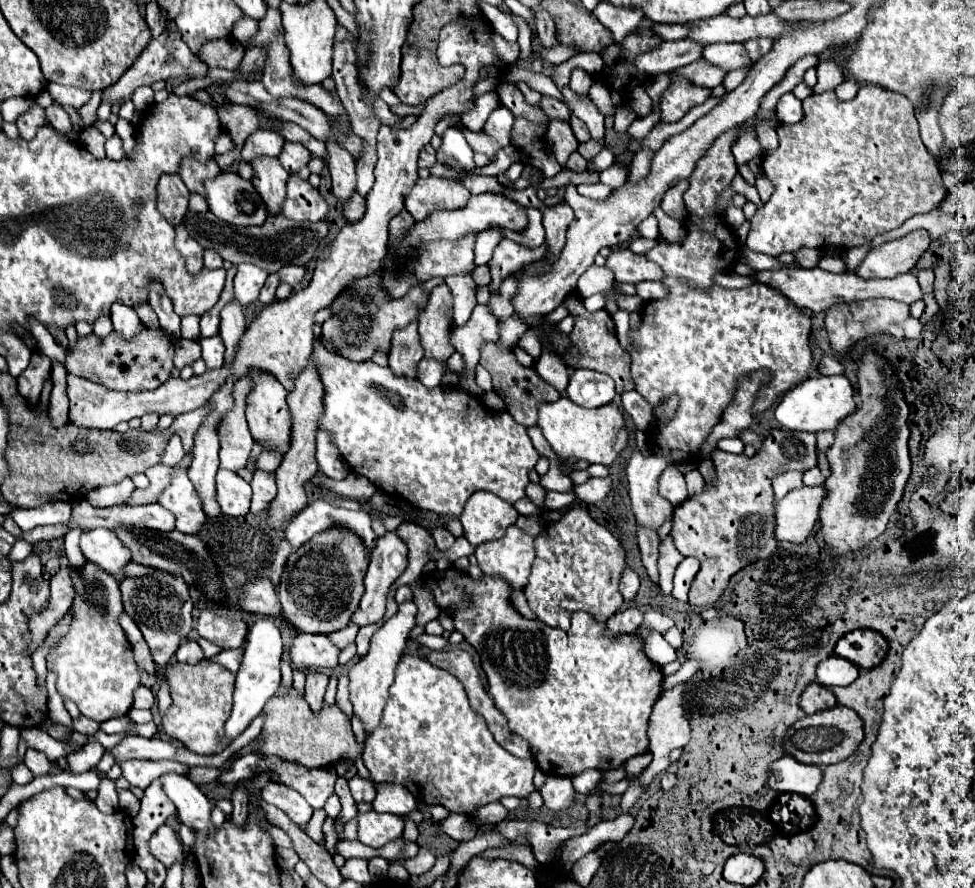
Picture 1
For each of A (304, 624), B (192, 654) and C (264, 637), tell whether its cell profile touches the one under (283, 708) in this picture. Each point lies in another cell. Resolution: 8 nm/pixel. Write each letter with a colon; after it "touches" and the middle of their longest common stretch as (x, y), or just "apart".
A: apart
B: apart
C: touches (267, 700)

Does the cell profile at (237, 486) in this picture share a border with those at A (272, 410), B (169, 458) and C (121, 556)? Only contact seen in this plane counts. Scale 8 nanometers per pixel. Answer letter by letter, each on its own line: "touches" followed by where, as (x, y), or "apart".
A: apart
B: apart
C: apart

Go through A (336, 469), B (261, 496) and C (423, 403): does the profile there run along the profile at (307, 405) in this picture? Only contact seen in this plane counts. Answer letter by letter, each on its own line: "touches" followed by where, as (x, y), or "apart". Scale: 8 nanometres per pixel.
A: touches (315, 451)
B: touches (275, 494)
C: touches (323, 388)

